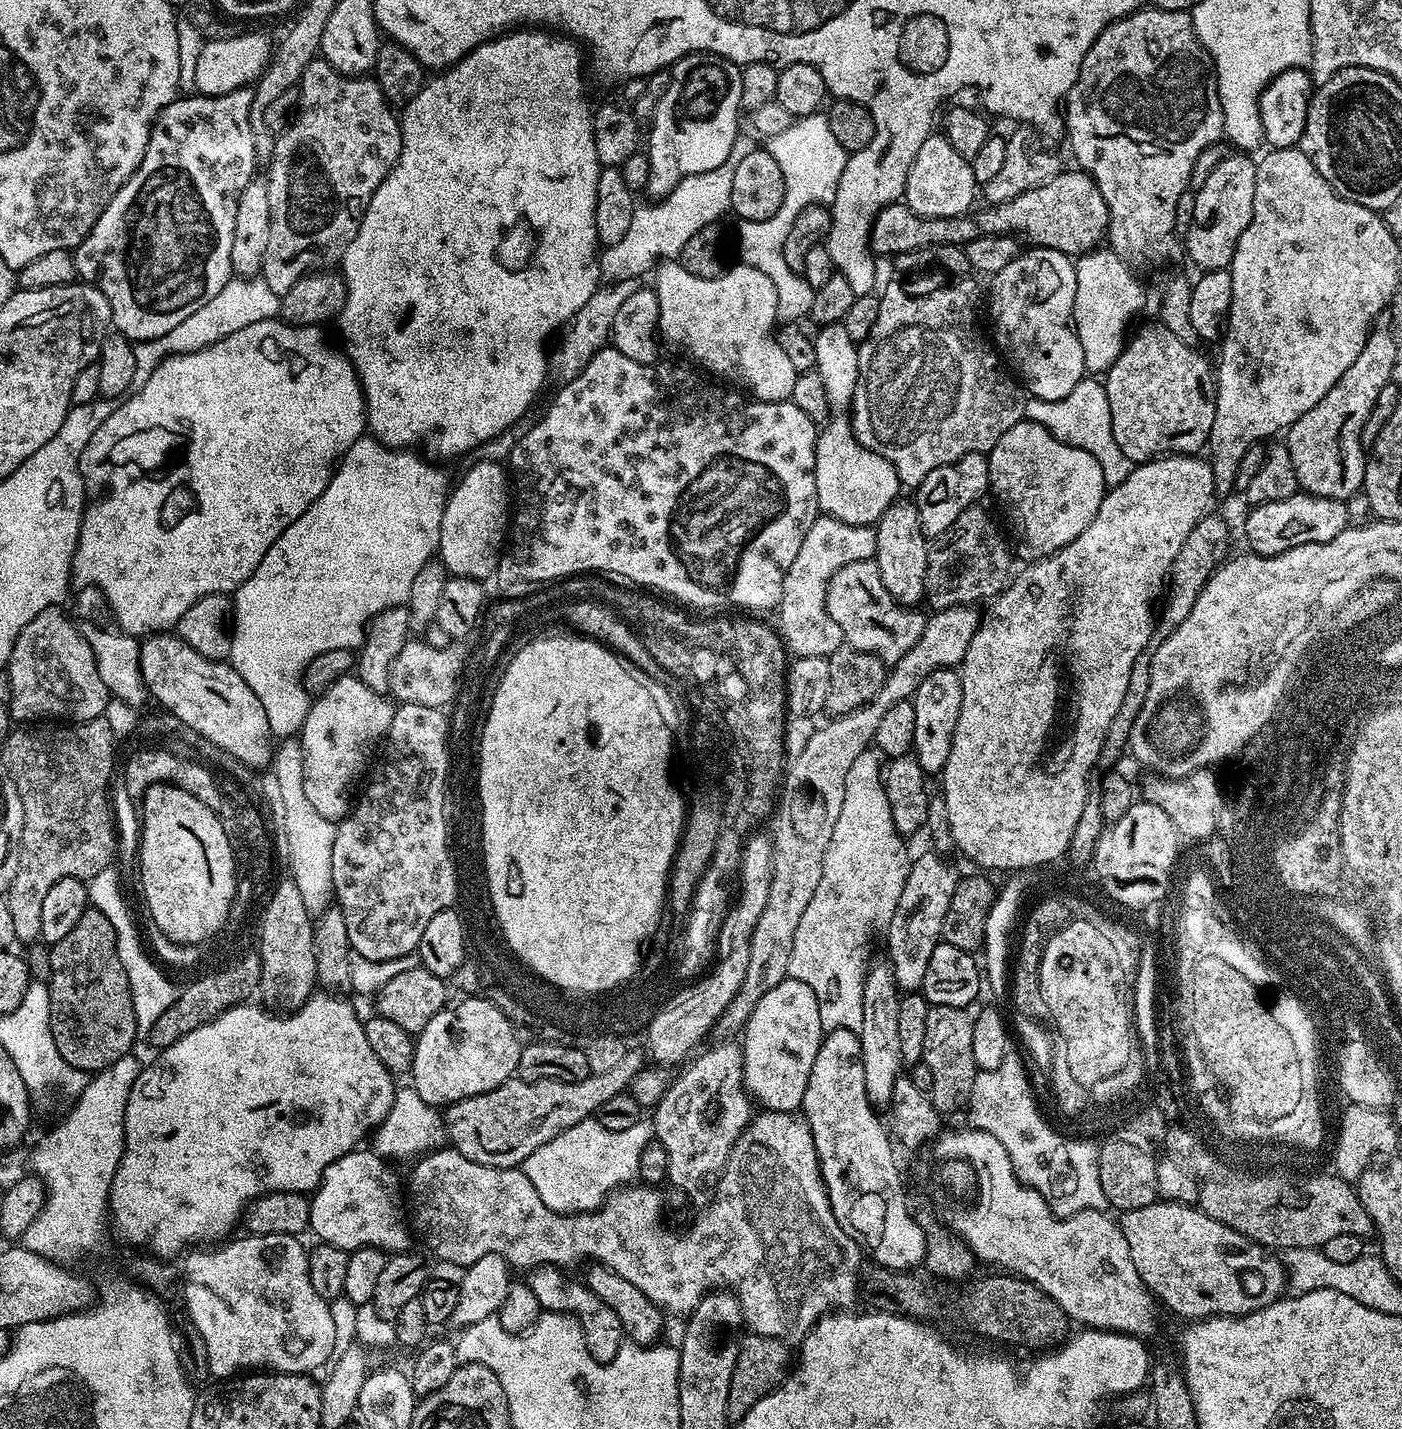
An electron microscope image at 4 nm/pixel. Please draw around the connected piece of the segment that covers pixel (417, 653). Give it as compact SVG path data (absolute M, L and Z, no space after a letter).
M410 638L402 646L402 650L398 650L398 658L394 658L388 692L400 704L421 704L443 709L455 701L461 679L460 652L456 646L435 649L434 646L426 644L423 639Z

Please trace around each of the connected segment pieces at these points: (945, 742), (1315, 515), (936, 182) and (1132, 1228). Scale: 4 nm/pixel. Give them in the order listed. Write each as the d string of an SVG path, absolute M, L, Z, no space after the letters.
M936 668L918 686L916 695L911 697L914 706L914 738L912 752L926 774L943 773L946 758L950 758L950 746L954 730L958 726L958 714L962 710L962 682L956 668Z
M1297 492L1282 502L1259 504L1250 511L1244 532L1249 549L1260 556L1274 556L1300 544L1327 539L1343 532L1348 522L1344 501L1305 492Z
M933 134L922 142L922 150L914 158L908 171L906 186L902 197L903 203L915 216L926 218L950 218L963 216L969 211L972 199L978 196L978 185L969 157L958 154L954 146L943 134Z
M1157 1202L1150 1206L1142 1206L1142 1210L1130 1210L1119 1217L1118 1223L1122 1234L1126 1238L1126 1246L1130 1246L1130 1262L1134 1262L1134 1270L1138 1270L1140 1280L1144 1287L1152 1293L1153 1297L1165 1300L1180 1316L1189 1316L1189 1321L1195 1322L1210 1316L1246 1316L1250 1312L1257 1312L1265 1304L1273 1304L1275 1300L1281 1299L1286 1292L1285 1266L1279 1259L1272 1257L1260 1244L1253 1244L1242 1234L1238 1234L1230 1226L1210 1218L1199 1207L1186 1204L1173 1204L1171 1202Z

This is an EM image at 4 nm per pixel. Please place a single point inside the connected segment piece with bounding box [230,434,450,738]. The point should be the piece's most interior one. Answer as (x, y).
(356, 551)

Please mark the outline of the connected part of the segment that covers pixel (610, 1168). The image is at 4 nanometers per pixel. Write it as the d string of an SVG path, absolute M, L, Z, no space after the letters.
M589 1118L578 1122L578 1126L570 1126L570 1130L546 1142L546 1146L538 1146L524 1160L522 1171L550 1210L565 1214L595 1212L617 1188L637 1179L642 1150L652 1139L651 1119L642 1118L630 1130L606 1130L595 1118Z

